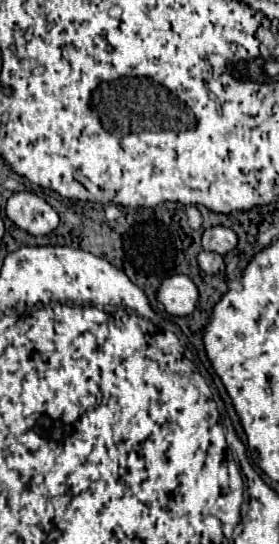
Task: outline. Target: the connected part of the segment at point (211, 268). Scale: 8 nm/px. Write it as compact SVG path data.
M202 251L202 253L198 255L198 265L200 265L200 269L202 269L202 271L206 271L206 273L214 275L214 273L218 273L218 271L220 271L222 255L212 253L212 251Z

